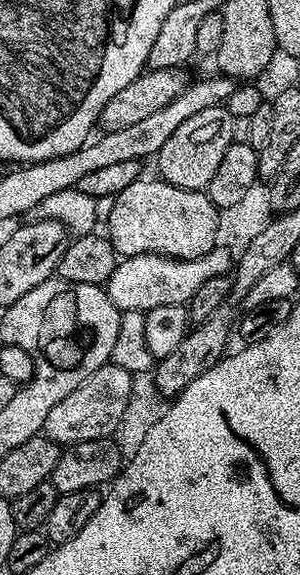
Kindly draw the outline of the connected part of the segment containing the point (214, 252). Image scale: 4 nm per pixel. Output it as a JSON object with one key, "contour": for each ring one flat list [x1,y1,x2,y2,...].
{"contour":[[223,245,210,249,202,257,193,259,168,259,165,255,130,255,117,262,114,273,110,273,106,290,110,301,116,308,125,311,149,311,158,309,158,305,187,305,214,277,229,274,234,267,234,255,231,255]]}

